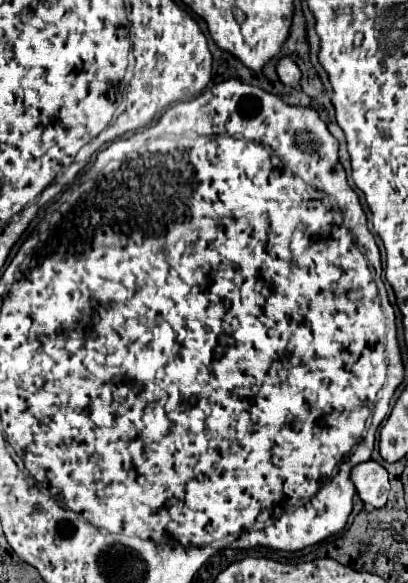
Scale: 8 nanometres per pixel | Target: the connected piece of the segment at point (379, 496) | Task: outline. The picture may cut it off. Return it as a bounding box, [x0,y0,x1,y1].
[350,460,390,508]

